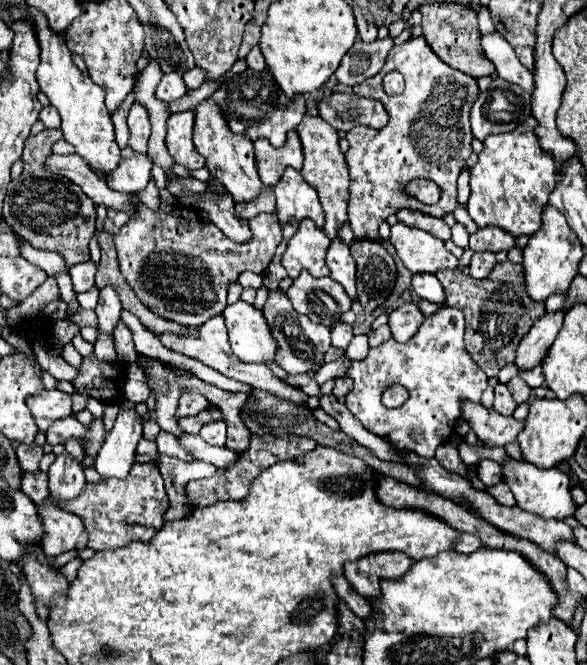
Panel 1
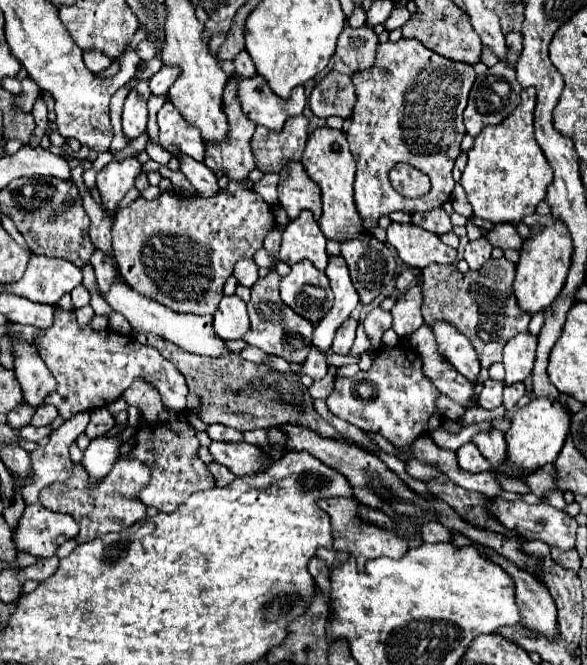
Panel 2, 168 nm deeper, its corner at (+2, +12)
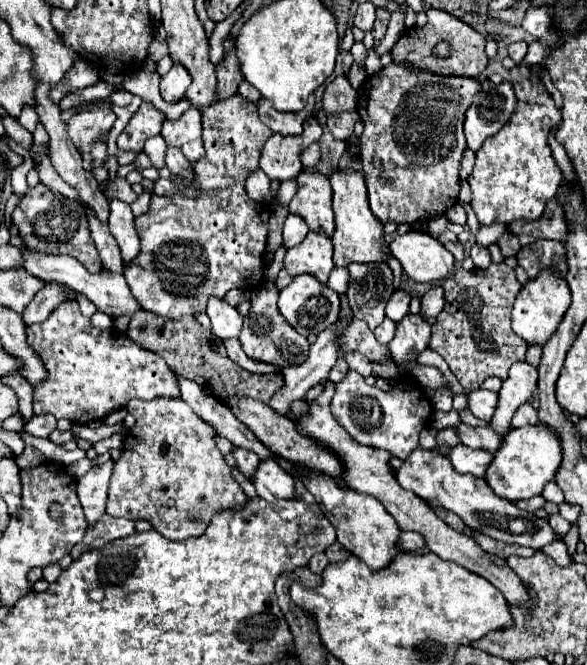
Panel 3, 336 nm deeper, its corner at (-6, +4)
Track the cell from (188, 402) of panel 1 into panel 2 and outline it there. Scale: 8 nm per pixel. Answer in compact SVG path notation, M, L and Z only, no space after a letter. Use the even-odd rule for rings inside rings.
M58 304L54 306L54 324L50 328L38 330L34 344L48 370L56 378L56 390L46 396L44 404L54 404L64 420L78 412L92 412L112 404L126 388L130 388L136 378L144 378L148 384L152 384L162 394L164 406L168 410L186 410L186 380L180 376L178 368L174 368L174 364L168 362L156 348L138 344L136 340L108 328L80 328L76 314L62 310Z

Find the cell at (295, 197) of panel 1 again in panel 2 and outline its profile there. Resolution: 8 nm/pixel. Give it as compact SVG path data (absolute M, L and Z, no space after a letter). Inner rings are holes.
M292 162L286 164L286 168L282 168L278 200L290 218L296 218L302 210L310 210L314 218L320 220L322 214L320 186L308 176L300 162Z

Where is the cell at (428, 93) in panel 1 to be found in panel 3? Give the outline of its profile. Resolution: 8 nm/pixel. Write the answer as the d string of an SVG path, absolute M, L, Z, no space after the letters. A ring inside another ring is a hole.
M390 62L378 74L368 76L358 88L358 114L364 122L364 132L360 136L362 174L368 186L370 210L382 224L432 220L458 202L460 162L466 150L464 120L478 90L480 82L476 78L438 76L434 72L416 70L404 62Z

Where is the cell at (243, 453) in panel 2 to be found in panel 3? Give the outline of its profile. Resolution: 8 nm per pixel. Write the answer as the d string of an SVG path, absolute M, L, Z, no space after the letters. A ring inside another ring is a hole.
M260 460L254 472L254 488L260 498L276 502L294 496L294 478L274 460Z

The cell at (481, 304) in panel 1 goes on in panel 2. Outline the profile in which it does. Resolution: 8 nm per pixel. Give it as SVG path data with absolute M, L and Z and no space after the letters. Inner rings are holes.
M492 258L480 270L468 270L466 274L462 274L456 266L440 266L440 264L426 266L422 270L422 284L420 284L424 290L424 302L422 302L424 324L430 326L434 324L434 320L446 320L448 324L454 324L474 346L482 368L490 368L494 362L502 362L504 344L512 336L524 332L530 322L530 316L518 308L514 294L498 302L492 296L492 292L514 292L512 290L514 272L516 266L506 258L500 260Z

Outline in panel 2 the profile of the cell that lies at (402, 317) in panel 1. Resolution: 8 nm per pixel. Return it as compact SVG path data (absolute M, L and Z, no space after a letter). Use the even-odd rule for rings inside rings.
M412 286L408 288L398 300L396 306L392 308L392 330L398 336L410 336L414 330L418 330L424 320L422 320L422 288L420 286Z

